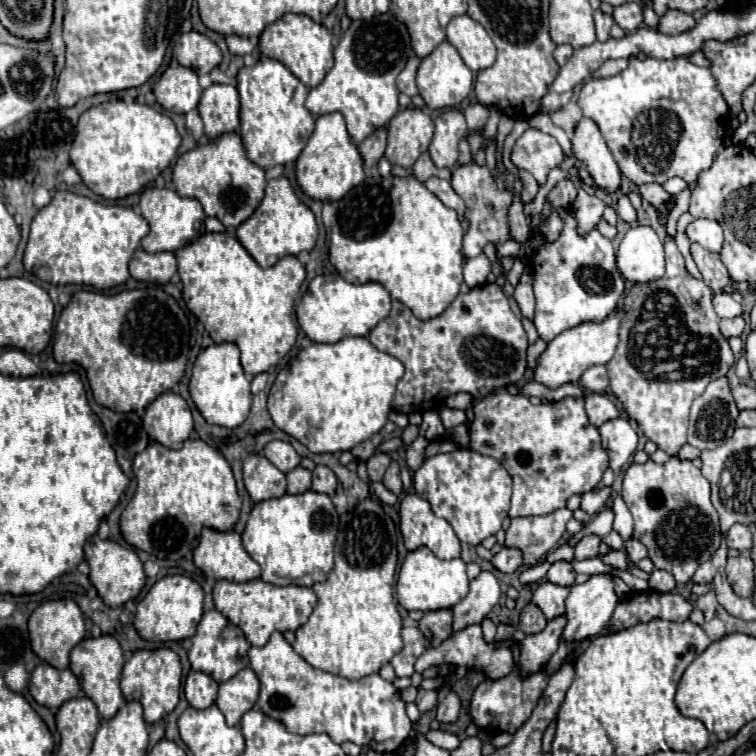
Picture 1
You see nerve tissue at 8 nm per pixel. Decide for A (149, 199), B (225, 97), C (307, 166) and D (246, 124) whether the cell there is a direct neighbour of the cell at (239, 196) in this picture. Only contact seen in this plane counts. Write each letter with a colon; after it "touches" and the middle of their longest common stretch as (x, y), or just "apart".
A: touches (190, 197)
B: touches (223, 134)
C: apart
D: touches (245, 153)

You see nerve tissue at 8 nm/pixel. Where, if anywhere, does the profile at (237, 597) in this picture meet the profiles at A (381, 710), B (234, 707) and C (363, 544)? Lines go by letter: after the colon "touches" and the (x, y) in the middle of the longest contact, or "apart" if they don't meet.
A: touches (267, 639)
B: apart
C: touches (311, 611)

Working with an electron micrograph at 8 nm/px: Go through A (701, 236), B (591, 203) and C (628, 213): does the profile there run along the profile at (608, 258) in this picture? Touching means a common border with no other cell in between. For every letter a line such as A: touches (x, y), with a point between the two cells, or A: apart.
A: apart
B: touches (576, 228)
C: apart

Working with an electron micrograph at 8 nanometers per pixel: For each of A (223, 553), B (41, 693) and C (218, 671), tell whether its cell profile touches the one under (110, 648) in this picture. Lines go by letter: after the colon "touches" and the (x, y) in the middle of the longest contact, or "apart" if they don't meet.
A: apart
B: touches (77, 680)
C: apart

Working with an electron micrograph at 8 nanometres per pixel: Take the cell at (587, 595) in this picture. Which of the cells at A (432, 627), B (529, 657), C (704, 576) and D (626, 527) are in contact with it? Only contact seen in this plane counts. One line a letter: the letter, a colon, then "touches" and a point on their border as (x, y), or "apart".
A: apart
B: touches (563, 627)
C: apart
D: apart

